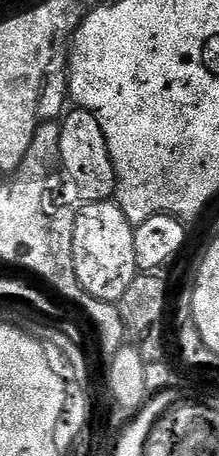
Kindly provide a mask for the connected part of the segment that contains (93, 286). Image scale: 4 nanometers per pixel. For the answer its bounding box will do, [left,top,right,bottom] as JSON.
[72,199,138,304]

